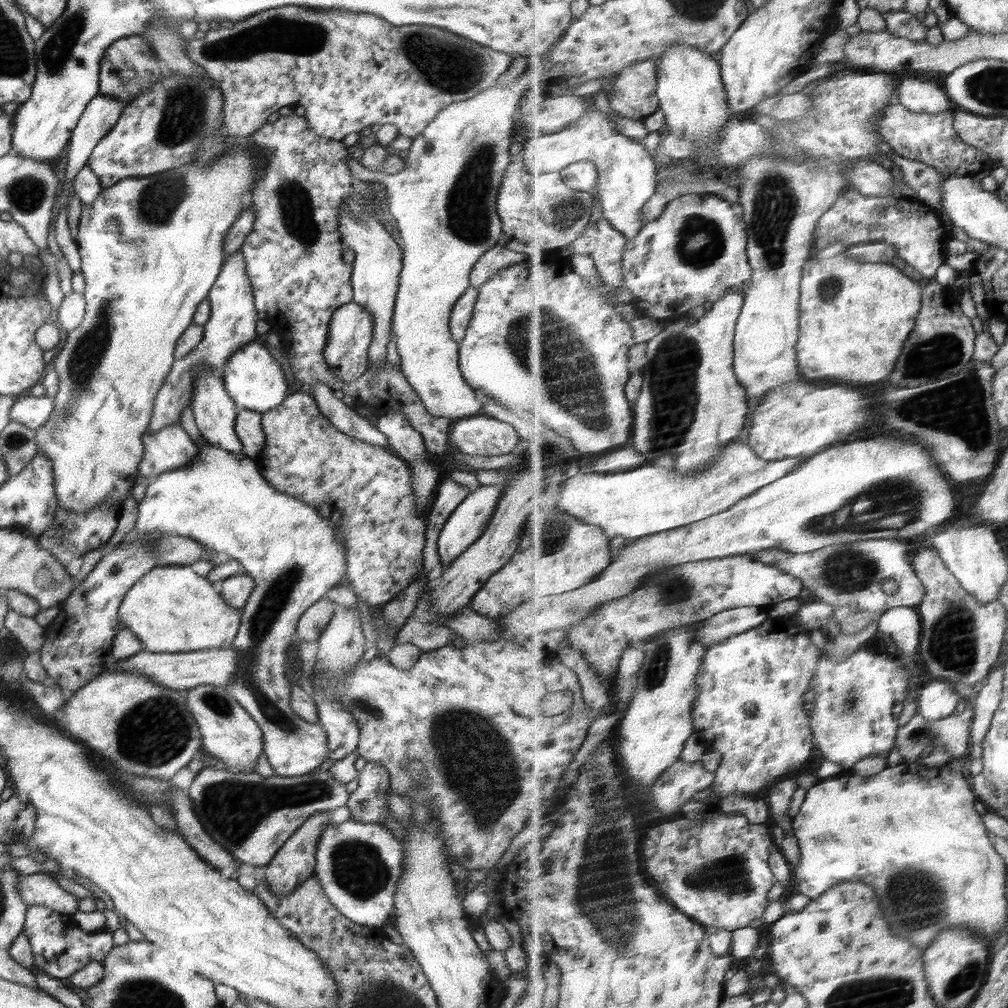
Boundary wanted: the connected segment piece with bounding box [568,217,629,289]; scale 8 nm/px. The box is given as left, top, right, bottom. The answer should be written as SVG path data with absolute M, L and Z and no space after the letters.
M601 218L596 223L588 225L588 230L582 237L572 240L569 248L574 248L574 255L590 255L596 261L602 280L614 289L626 289L624 286L624 256L628 248L626 234L620 232L608 219Z

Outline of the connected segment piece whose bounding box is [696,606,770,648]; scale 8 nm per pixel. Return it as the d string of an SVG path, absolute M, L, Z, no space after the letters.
M744 606L725 610L703 623L696 633L696 640L704 642L704 646L710 648L716 642L728 640L742 632L748 632L768 620L770 620L770 608Z

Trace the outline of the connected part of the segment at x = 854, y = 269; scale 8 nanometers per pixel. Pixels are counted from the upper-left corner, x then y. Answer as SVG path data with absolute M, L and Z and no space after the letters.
M844 252L826 260L810 260L804 267L804 280L802 281L801 290L800 341L798 341L797 356L803 376L808 376L810 380L830 378L830 382L844 382L844 384L846 382L852 384L852 380L854 380L854 384L872 384L872 382L880 382L880 380L884 380L884 378L888 378L894 373L898 358L902 356L904 344L910 338L910 334L914 333L920 312L923 310L923 293L925 289L920 286L920 282L912 280L910 276L904 274L898 266L894 266L892 263L863 263L860 259Z

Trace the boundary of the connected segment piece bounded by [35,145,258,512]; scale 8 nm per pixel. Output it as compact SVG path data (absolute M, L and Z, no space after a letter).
M234 145L226 153L218 155L216 160L208 163L190 163L170 170L152 174L147 177L126 177L116 182L110 188L103 188L98 198L92 204L83 204L78 225L78 234L75 239L81 256L81 272L85 278L83 298L86 304L85 316L77 330L68 334L60 354L54 358L53 370L59 375L59 390L54 399L54 410L45 424L35 430L38 452L46 455L52 461L54 469L54 491L58 505L66 511L88 511L90 507L102 501L114 501L122 506L124 499L128 499L136 478L138 477L138 463L144 455L142 438L149 429L154 397L164 383L164 377L174 363L173 353L178 338L184 330L193 324L194 313L200 302L207 299L209 291L221 271L226 254L224 254L224 236L240 214L242 196L254 188L258 178L258 168L254 167L254 152L241 145Z

